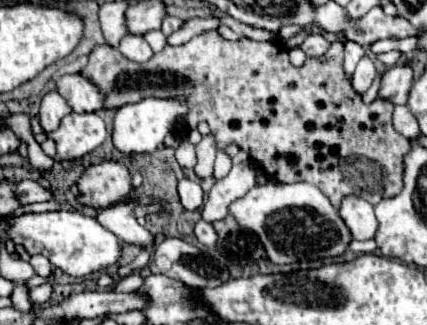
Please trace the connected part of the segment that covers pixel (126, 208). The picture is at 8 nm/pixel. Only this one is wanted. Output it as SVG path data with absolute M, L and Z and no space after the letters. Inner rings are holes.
M131 201L115 203L107 209L101 209L97 213L97 221L105 229L115 233L123 243L131 243L131 245L139 245L139 247L153 247L155 237L147 227L141 227L137 223L137 219L133 217L135 207L137 205Z

